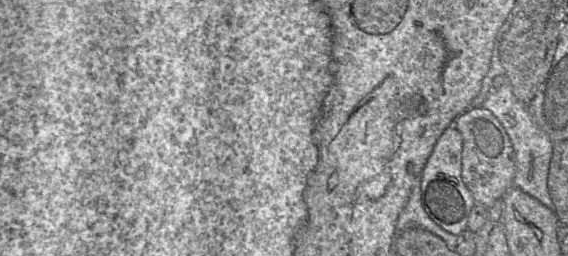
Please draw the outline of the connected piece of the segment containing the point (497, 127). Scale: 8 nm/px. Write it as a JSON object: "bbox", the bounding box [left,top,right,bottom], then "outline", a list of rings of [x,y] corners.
{"bbox":[455,107,515,206],"outline":[[[472,107],[457,117],[455,127],[462,136],[462,180],[477,204],[491,206],[514,186],[515,153],[499,120],[486,108]]]}

